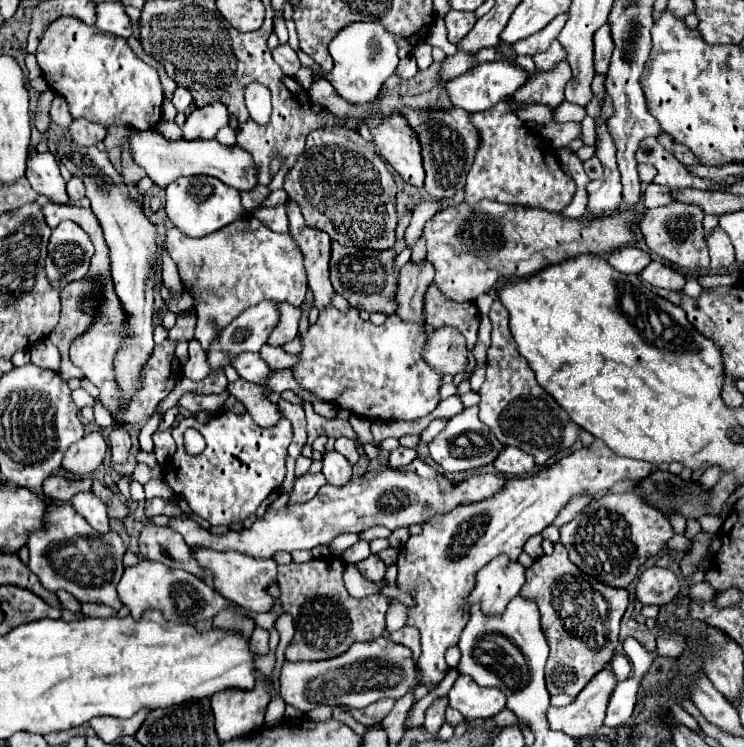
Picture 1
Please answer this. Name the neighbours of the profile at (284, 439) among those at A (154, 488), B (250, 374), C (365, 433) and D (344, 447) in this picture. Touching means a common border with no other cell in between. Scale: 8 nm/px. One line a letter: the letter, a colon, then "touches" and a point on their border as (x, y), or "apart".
A: touches (170, 487)
B: apart
C: apart
D: apart

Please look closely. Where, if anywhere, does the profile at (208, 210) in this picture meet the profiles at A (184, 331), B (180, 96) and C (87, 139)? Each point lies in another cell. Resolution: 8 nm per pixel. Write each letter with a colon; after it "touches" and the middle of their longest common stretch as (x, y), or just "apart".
A: apart
B: apart
C: apart

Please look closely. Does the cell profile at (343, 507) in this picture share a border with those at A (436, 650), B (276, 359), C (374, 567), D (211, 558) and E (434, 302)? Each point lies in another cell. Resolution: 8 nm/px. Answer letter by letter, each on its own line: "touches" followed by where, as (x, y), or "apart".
A: touches (467, 503)
B: apart
C: apart
D: touches (232, 550)
E: apart

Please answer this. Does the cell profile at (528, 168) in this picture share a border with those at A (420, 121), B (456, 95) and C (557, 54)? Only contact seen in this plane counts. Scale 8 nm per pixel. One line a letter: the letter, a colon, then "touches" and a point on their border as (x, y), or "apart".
A: touches (476, 149)
B: touches (486, 109)
C: apart

